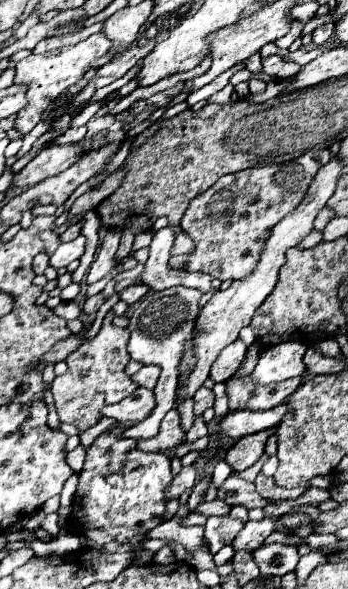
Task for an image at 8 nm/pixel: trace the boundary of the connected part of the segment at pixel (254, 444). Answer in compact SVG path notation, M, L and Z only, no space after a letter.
M276 428L266 430L266 432L256 432L250 436L240 438L228 452L226 452L226 464L234 470L234 472L242 472L246 468L250 468L262 454L264 454L264 444L268 440L268 436L276 434Z

